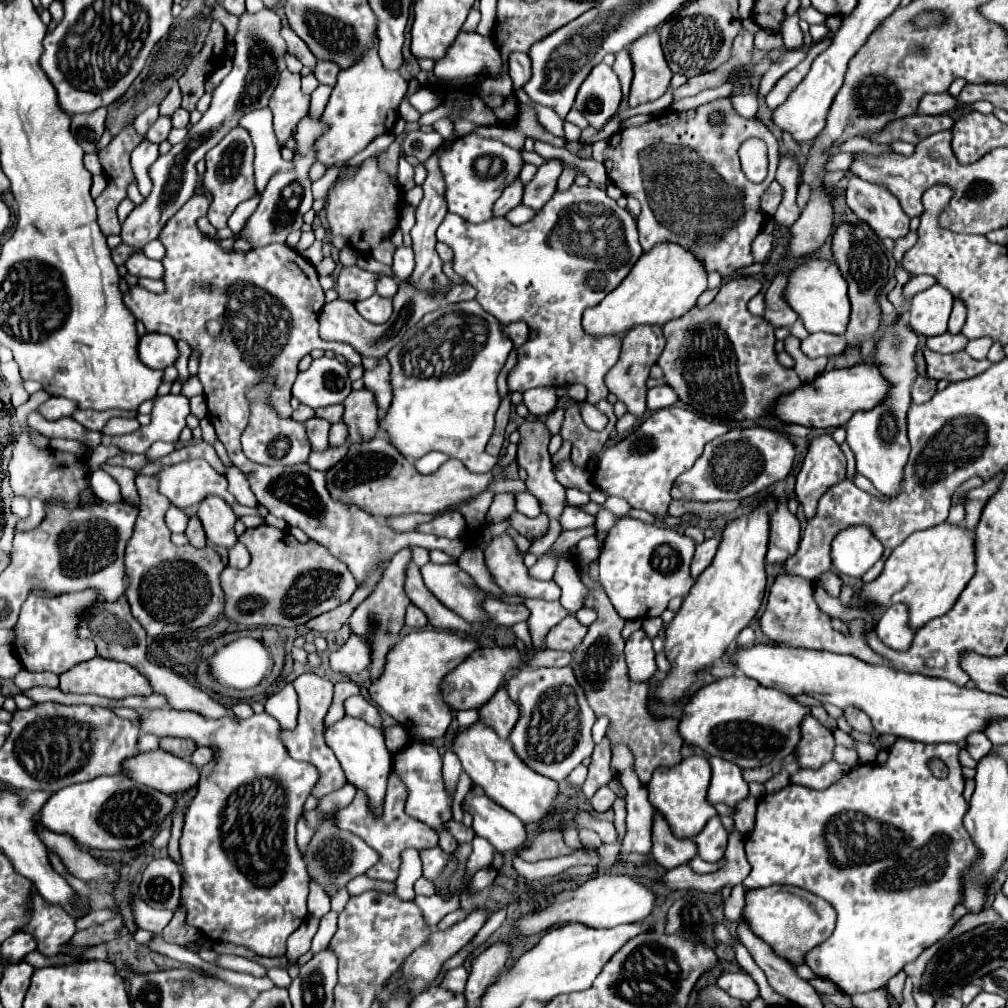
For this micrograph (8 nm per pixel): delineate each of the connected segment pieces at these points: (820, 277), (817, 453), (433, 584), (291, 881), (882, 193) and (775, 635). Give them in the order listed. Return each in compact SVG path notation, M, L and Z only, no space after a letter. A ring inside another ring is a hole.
M806 258L806 262L792 268L788 274L788 284L784 288L784 298L788 306L798 314L804 322L806 330L812 332L830 332L830 334L844 334L850 318L850 302L848 302L848 284L840 274L836 262Z
M830 434L814 438L796 476L796 496L804 508L806 520L816 514L820 496L842 480L846 480L846 458L840 446Z
M424 564L422 578L426 588L450 610L464 616L466 622L488 622L488 616L482 610L482 600L486 594L474 584L474 580L452 564Z
M162 708L150 710L146 716L142 716L140 728L142 732L156 734L160 738L186 736L196 740L198 746L212 746L220 754L220 760L212 760L202 768L202 778L182 828L180 856L184 884L180 906L186 908L186 922L198 928L212 942L226 940L260 956L284 956L288 936L298 930L308 916L306 898L310 876L296 846L296 822L302 816L304 802L316 784L316 768L312 764L296 762L290 758L278 736L280 724L266 712L254 714L248 720L232 722L230 718L206 720L194 712Z
M852 176L848 180L848 186L846 186L846 206L862 220L866 222L878 238L902 238L904 234L908 234L908 224L910 224L910 218L904 214L900 202L892 196L892 192L888 192L884 186L880 184L874 184L874 182L866 182L858 176Z
M780 572L770 588L768 606L760 618L762 632L774 642L784 644L788 648L806 648L806 650L828 650L836 654L850 654L870 664L884 662L884 656L876 654L864 640L864 628L862 622L854 622L850 626L850 636L844 636L842 632L832 628L832 618L824 612L820 612L818 604L814 602L814 582L806 580L796 574Z

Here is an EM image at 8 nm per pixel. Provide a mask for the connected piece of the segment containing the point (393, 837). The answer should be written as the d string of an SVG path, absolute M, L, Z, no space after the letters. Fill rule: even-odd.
M390 772L388 776L388 790L386 790L386 798L384 798L384 810L380 816L374 816L368 808L368 798L366 794L360 790L356 792L356 798L352 800L350 806L338 810L336 814L332 816L326 816L322 814L320 810L308 810L304 812L304 818L308 822L308 826L312 830L318 830L322 822L332 822L336 828L340 830L348 830L356 836L360 836L370 848L374 848L378 854L380 854L380 860L368 870L368 878L374 878L374 880L388 880L388 882L394 882L396 876L398 876L398 866L400 866L400 852L406 850L406 848L416 848L416 850L424 850L424 848L434 848L438 846L438 834L426 826L424 822L418 822L414 818L410 818L406 812L404 812L404 804L406 804L406 798L408 798L408 790L404 786L404 782L394 774Z

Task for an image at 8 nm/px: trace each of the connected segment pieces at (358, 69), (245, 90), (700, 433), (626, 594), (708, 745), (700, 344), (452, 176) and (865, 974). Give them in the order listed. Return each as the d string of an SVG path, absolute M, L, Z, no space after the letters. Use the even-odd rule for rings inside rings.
M368 50L356 66L340 70L338 84L334 86L326 110L322 114L324 122L330 124L328 134L316 142L316 158L326 166L344 162L356 152L364 150L378 134L390 132L398 118L398 106L406 96L406 80L396 72L388 74L380 62L378 50Z
M260 10L256 14L244 12L240 14L238 32L234 36L234 68L214 90L210 108L204 112L198 124L188 130L188 136L176 144L168 154L160 156L150 170L150 178L154 182L152 194L136 206L130 216L122 222L120 238L124 244L142 250L148 242L156 240L166 226L166 222L184 206L184 202L194 194L198 172L196 162L206 156L210 148L214 148L232 128L238 126L240 118L252 110L264 108L270 102L270 96L278 84L278 76L286 70L286 42L280 36L280 16L270 10Z
M662 408L654 412L648 420L644 420L640 428L636 428L622 442L606 448L598 456L598 466L592 474L594 484L610 496L620 496L628 500L632 508L642 508L650 514L664 514L672 502L672 482L682 472L692 468L692 464L710 440L726 434L728 430L730 428L726 424L696 415L691 408Z
M628 516L618 518L608 530L598 558L600 582L616 612L626 620L646 618L646 610L648 616L660 616L672 598L684 598L694 586L690 576L694 548L696 542L674 528L646 524Z
M728 676L704 686L688 700L688 704L684 706L684 718L678 730L688 744L702 748L710 756L720 756L724 760L736 762L740 768L758 768L758 766L770 764L776 758L784 760L796 750L800 742L800 724L808 714L810 714L810 708L800 704L796 696L760 686L760 682L748 676Z
M740 276L726 282L720 292L716 294L714 302L710 302L704 310L698 306L692 308L684 318L668 322L664 326L666 336L666 348L658 360L658 364L664 370L666 382L674 388L678 398L692 406L696 412L722 418L726 422L744 422L744 420L758 420L762 416L770 416L776 400L784 394L794 392L802 386L800 378L794 370L788 370L778 364L776 352L774 352L774 328L764 322L760 316L752 316L748 312L748 302L760 292L762 284L752 276Z
M476 132L454 140L452 150L448 150L448 154L440 154L440 168L444 170L448 186L446 188L448 212L454 212L474 224L494 218L492 212L494 202L500 198L504 186L516 180L516 176L522 170L522 158L518 156L520 156L518 150L506 146L500 140L484 138Z
M896 738L884 766L862 764L858 770L848 772L840 782L824 790L790 784L758 800L754 830L744 840L746 858L752 866L744 886L800 886L834 906L838 912L836 930L824 944L816 946L806 956L806 964L816 972L816 976L832 980L844 994L852 996L856 992L882 988L926 948L942 942L956 924L954 908L964 896L962 874L980 858L978 848L962 824L968 812L968 802L962 796L964 776L958 762L958 752L960 748L956 744L924 746L922 742L908 742L908 738ZM932 758L944 760L950 768L948 778L938 780L932 776L928 766ZM918 852L924 852L924 856L932 854L932 860L930 856L926 858L928 864L932 862L932 866L928 866L928 878L922 878L918 872Z

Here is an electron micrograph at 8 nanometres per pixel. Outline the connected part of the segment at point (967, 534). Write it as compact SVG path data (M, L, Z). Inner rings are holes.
M938 524L932 526L928 530L920 530L916 534L910 534L886 560L882 574L870 582L864 584L860 598L886 606L890 608L892 604L904 602L910 606L910 626L916 630L920 626L924 626L928 620L932 620L934 616L942 616L946 614L954 602L958 600L958 594L966 588L966 584L970 582L970 578L976 572L976 534L972 530L966 530L964 524Z

